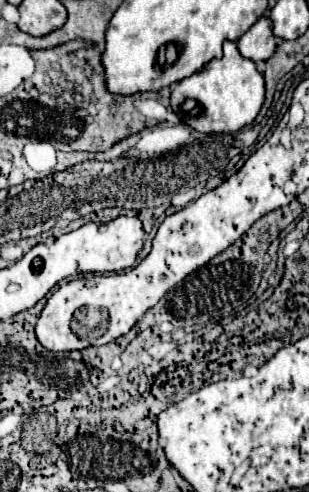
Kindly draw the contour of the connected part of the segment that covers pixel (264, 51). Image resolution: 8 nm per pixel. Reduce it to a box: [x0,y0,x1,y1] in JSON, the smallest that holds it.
[238,17,276,61]

